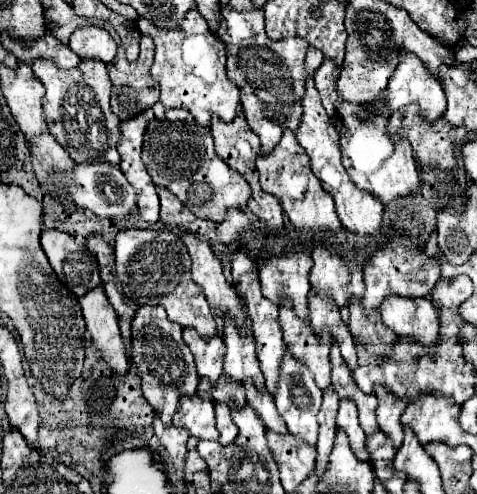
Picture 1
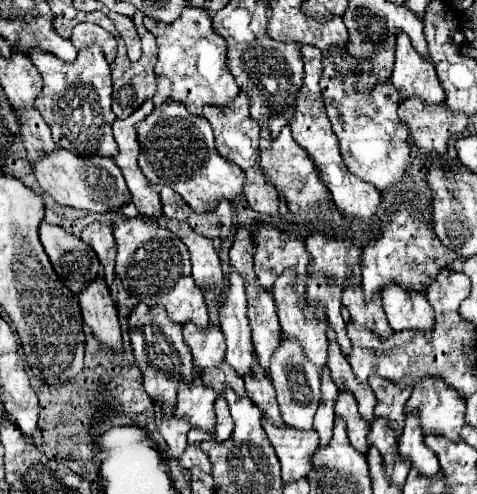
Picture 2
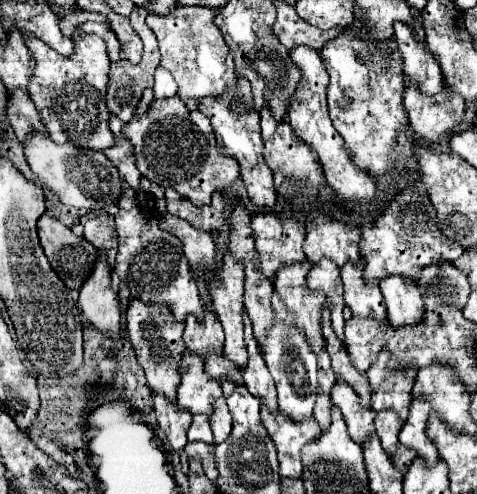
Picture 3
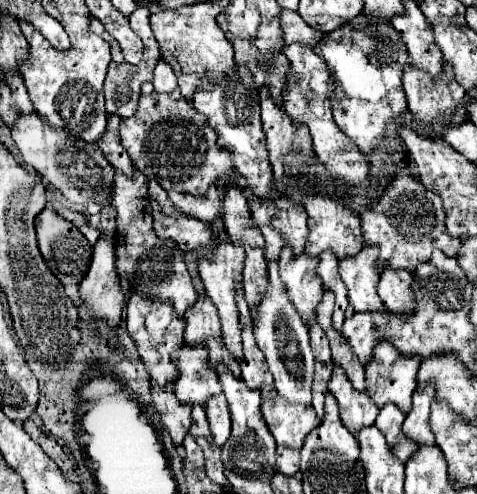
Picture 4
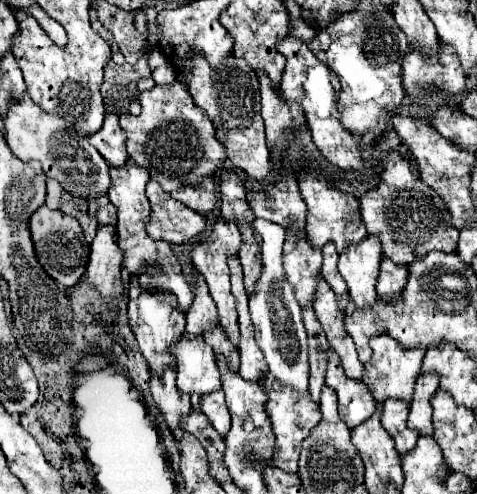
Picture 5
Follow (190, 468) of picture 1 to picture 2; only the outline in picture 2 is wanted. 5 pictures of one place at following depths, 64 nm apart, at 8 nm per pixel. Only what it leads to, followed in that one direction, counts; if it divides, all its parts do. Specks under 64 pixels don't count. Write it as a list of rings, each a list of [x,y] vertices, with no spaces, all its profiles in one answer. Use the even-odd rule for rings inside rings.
[[[190,444],[184,452],[184,456],[180,458],[180,466],[184,470],[190,470],[194,466],[198,466],[202,472],[208,472],[210,474],[210,460],[208,456],[204,456],[204,452],[200,452],[200,446],[198,444]]]

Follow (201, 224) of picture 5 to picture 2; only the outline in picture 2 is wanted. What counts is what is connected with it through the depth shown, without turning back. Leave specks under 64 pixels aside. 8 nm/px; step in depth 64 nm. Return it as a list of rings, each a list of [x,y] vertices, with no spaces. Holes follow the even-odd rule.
[[[166,220],[166,226],[170,232],[178,234],[180,240],[188,246],[194,282],[206,292],[216,292],[218,296],[224,296],[224,274],[212,240],[192,232],[188,224],[180,224],[178,220]]]

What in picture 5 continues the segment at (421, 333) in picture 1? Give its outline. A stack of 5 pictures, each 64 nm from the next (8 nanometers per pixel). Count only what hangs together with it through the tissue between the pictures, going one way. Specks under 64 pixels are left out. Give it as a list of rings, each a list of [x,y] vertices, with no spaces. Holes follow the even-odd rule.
[[[382,260],[380,276],[376,284],[376,292],[380,300],[386,302],[400,300],[406,282],[408,282],[408,268],[400,268],[398,264],[392,264],[392,260]]]

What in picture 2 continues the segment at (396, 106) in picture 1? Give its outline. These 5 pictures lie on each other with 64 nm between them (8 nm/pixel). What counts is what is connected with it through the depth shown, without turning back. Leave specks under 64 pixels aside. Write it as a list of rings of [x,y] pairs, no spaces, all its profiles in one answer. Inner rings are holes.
[[[402,32],[396,40],[396,64],[392,70],[392,84],[400,92],[400,102],[416,96],[428,106],[438,106],[446,100],[434,66],[428,64],[412,48],[412,44],[408,44],[408,36],[404,36]]]

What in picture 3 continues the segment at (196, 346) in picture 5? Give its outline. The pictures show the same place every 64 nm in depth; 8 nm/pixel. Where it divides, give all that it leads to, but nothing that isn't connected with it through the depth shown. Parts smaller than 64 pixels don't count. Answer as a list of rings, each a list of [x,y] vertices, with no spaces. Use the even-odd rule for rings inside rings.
[[[184,356],[184,376],[178,386],[178,406],[190,414],[204,414],[212,418],[212,404],[222,396],[218,380],[204,376],[204,362],[198,356]]]

